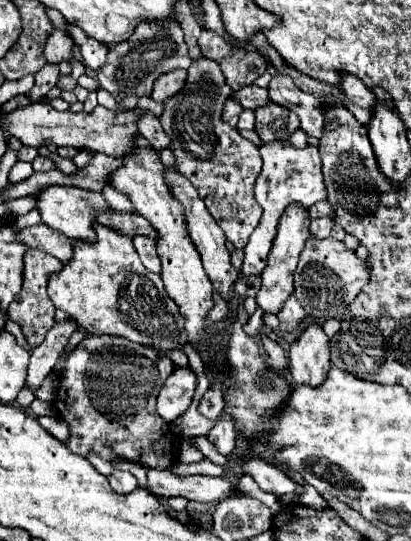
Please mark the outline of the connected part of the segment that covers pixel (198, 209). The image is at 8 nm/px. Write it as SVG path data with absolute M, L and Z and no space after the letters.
M165 168L165 182L173 194L173 198L177 202L181 202L183 206L183 212L185 212L185 224L187 224L187 230L189 230L189 238L193 240L197 252L201 254L201 260L203 260L203 268L207 272L207 276L211 278L213 282L213 290L217 290L227 302L231 298L231 286L233 282L239 278L237 272L233 270L231 262L229 262L229 252L225 248L225 236L223 236L223 230L219 228L219 224L213 220L213 216L207 212L205 204L201 202L197 190L193 184L189 184L189 180L185 176L181 176L175 168Z

